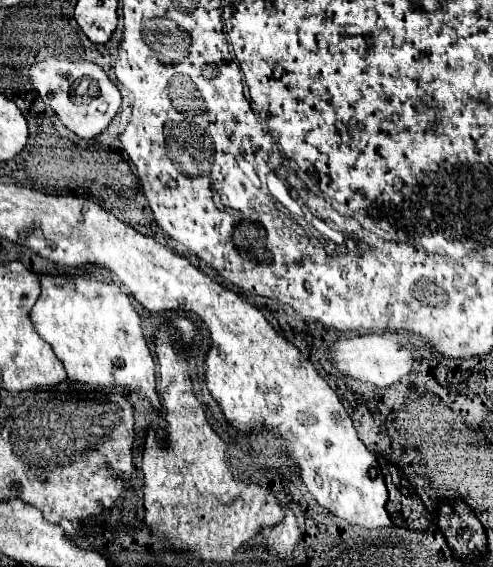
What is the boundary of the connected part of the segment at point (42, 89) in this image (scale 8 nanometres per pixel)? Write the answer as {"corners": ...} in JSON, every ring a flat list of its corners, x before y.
{"corners":[[48,57,30,65,28,77,34,85,34,91,40,97,48,95,48,107,78,137,92,139,100,135,120,109,120,91,104,73,104,69,92,61,68,61]]}

